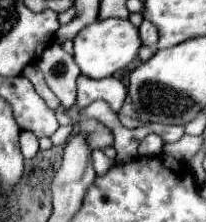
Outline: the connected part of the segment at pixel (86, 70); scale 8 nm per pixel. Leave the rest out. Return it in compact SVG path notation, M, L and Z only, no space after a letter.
M103 19L87 25L75 35L73 57L81 69L81 75L91 79L111 77L115 71L125 69L133 59L137 59L137 51L141 47L139 31L131 25L129 19Z

